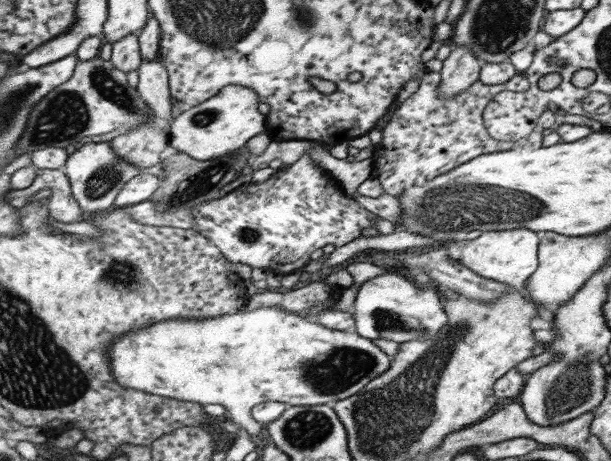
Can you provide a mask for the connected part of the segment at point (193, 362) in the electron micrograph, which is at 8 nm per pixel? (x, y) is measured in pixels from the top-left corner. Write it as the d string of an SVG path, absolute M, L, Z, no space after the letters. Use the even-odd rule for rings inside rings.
M255 307L204 321L158 321L146 329L138 329L118 339L110 347L110 371L123 388L168 396L175 400L210 405L218 403L248 435L258 435L260 424L252 419L252 406L267 401L297 405L324 405L346 399L390 367L391 357L384 354L372 340L358 332L328 329L302 315L277 307Z

